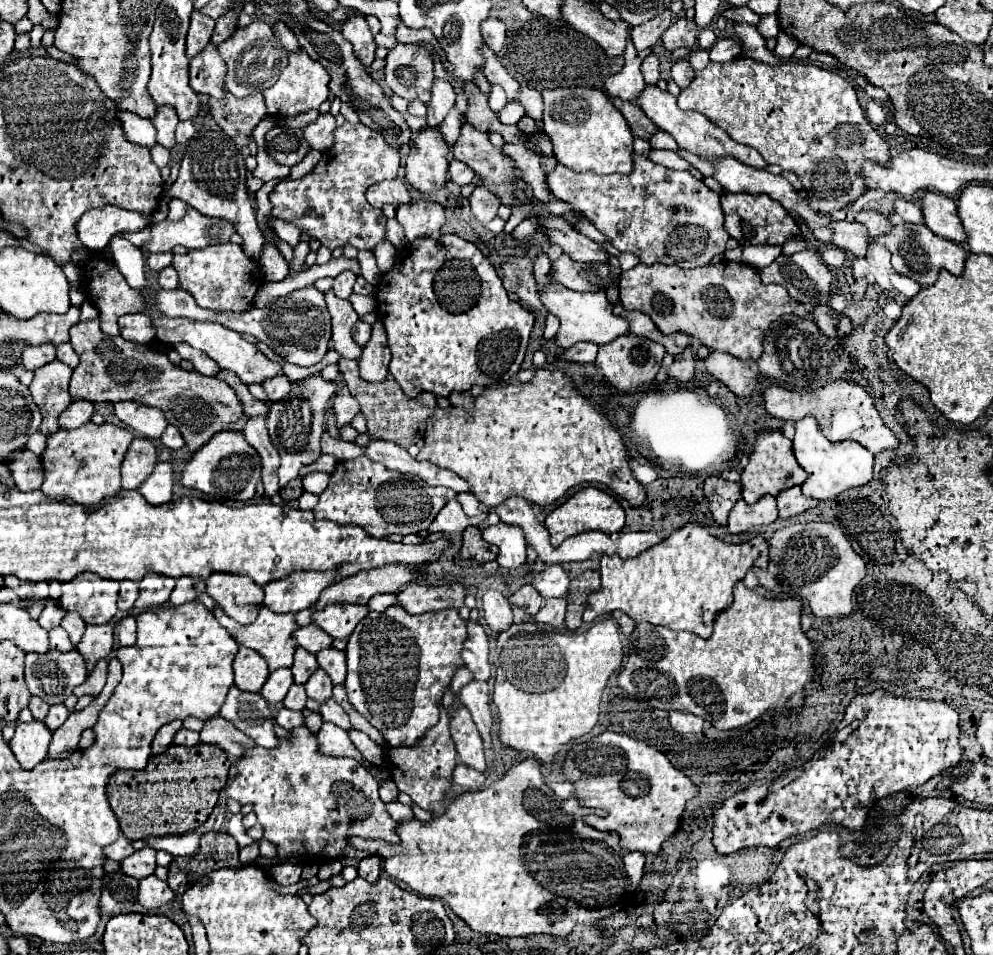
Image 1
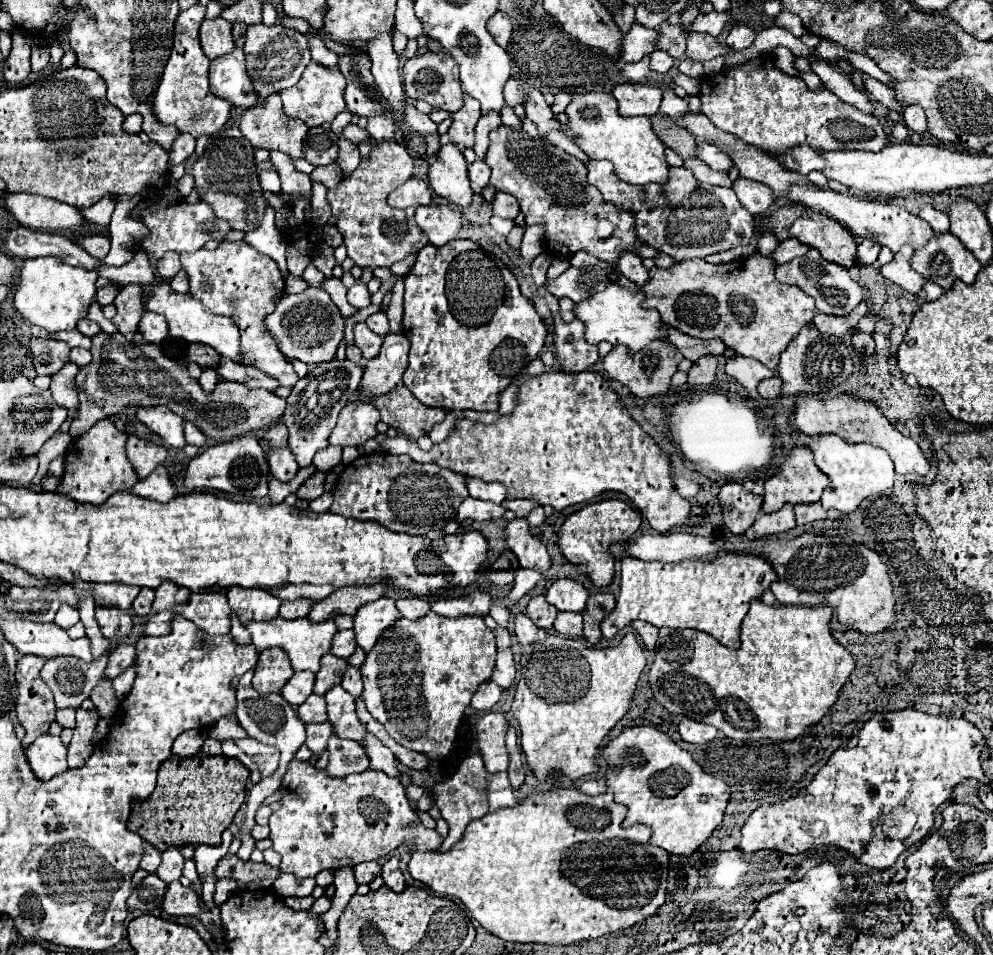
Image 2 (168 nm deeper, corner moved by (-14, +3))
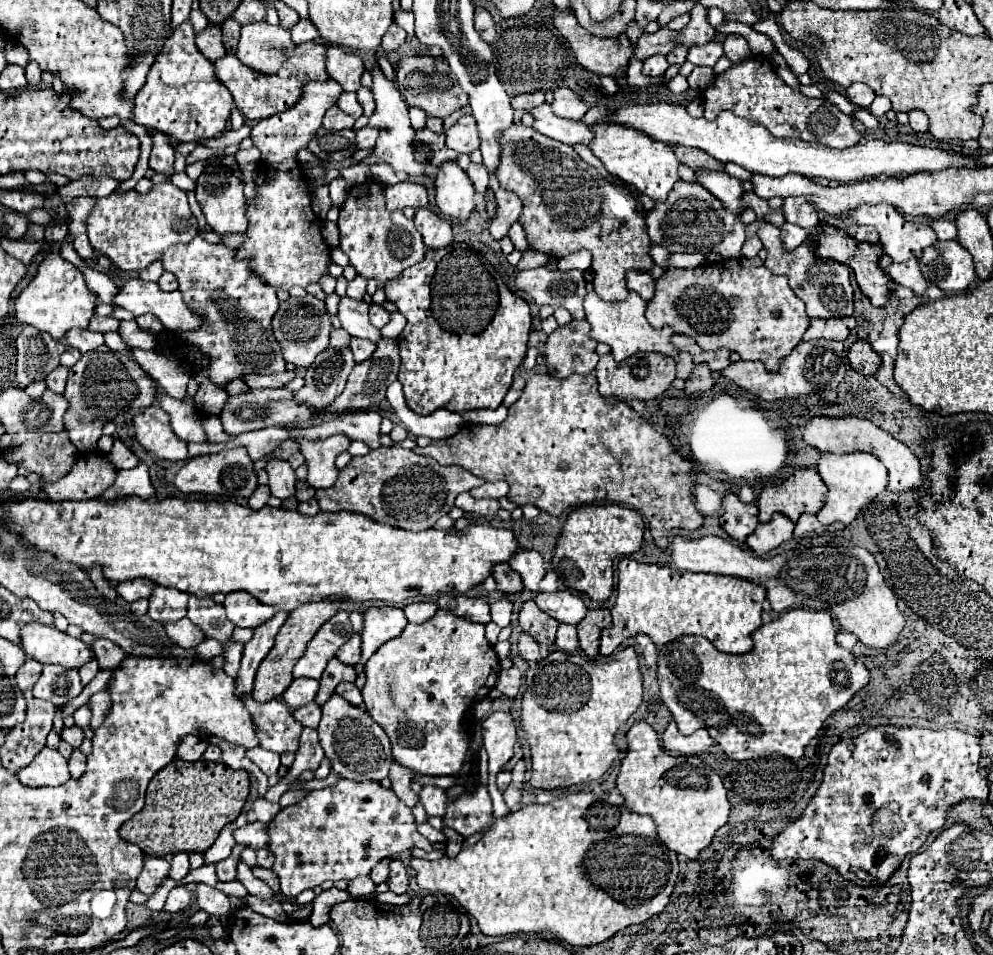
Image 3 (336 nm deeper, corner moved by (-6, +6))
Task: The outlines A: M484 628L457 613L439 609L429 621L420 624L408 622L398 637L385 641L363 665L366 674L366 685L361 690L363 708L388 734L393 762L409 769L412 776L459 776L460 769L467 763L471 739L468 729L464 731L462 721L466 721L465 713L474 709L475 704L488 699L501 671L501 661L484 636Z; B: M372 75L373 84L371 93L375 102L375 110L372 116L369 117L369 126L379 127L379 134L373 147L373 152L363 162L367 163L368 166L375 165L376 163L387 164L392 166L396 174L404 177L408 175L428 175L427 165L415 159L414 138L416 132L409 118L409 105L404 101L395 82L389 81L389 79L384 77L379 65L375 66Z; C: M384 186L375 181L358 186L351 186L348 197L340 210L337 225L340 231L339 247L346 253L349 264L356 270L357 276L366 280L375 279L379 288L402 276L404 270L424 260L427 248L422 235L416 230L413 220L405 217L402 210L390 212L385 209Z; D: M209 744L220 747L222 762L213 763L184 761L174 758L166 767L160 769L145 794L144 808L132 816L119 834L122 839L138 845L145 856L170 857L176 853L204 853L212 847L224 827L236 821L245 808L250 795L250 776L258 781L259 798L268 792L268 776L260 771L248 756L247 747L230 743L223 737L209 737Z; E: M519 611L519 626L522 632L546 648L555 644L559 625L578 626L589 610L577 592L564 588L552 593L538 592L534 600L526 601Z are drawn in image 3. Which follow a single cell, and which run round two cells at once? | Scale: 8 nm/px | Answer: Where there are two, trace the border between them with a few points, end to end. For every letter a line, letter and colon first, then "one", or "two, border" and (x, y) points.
A: one
B: one
C: one
D: two, border (222, 762), (237, 769), (242, 768), (249, 776)
E: two, border (534, 600), (539, 608), (561, 623)

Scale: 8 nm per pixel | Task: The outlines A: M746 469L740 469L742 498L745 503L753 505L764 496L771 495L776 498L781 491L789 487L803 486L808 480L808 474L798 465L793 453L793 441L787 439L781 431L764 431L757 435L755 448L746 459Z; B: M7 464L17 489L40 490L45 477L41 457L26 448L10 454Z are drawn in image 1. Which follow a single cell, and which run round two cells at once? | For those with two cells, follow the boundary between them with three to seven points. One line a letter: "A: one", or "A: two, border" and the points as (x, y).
A: one
B: one

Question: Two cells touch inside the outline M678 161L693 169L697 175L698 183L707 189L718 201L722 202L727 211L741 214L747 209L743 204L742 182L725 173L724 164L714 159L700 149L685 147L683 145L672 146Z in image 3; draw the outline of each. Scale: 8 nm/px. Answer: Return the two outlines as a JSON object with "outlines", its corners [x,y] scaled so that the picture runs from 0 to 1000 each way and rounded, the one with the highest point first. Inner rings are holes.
{"outlines":[[[[688,152],[677,153],[683,169],[686,173],[691,173],[694,177],[701,179],[721,179],[730,180],[729,172],[719,166],[705,156],[690,154]]],[[[701,179],[703,192],[712,198],[723,210],[727,212],[732,221],[746,224],[752,219],[748,214],[747,191],[730,180]]]]}

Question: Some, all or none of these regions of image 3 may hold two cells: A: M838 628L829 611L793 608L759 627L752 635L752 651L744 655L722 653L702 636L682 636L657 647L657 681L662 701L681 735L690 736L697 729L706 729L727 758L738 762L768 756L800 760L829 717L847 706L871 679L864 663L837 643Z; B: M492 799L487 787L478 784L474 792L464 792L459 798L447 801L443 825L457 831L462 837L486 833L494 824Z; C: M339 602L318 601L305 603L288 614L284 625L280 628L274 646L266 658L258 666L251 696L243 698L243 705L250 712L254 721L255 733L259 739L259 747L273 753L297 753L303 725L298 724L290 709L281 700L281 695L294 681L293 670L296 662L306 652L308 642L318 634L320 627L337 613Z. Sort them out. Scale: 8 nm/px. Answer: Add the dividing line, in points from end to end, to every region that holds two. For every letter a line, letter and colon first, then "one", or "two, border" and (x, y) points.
A: one
B: one
C: two, border (251, 696), (259, 701), (267, 701), (272, 698), (279, 699)

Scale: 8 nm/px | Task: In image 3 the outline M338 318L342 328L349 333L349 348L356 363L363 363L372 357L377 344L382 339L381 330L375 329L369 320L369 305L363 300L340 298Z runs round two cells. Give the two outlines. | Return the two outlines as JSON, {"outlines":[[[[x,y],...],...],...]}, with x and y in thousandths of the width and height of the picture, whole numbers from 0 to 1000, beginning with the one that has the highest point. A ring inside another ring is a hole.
{"outlines":[[[[346,310],[342,312],[339,330],[344,343],[353,354],[370,355],[377,360],[381,360],[386,354],[384,346],[373,339],[372,319],[368,315]]],[[[353,354],[351,364],[356,373],[356,378],[359,380],[366,380],[375,374],[378,365],[380,365],[380,360],[374,359],[370,355]]]]}

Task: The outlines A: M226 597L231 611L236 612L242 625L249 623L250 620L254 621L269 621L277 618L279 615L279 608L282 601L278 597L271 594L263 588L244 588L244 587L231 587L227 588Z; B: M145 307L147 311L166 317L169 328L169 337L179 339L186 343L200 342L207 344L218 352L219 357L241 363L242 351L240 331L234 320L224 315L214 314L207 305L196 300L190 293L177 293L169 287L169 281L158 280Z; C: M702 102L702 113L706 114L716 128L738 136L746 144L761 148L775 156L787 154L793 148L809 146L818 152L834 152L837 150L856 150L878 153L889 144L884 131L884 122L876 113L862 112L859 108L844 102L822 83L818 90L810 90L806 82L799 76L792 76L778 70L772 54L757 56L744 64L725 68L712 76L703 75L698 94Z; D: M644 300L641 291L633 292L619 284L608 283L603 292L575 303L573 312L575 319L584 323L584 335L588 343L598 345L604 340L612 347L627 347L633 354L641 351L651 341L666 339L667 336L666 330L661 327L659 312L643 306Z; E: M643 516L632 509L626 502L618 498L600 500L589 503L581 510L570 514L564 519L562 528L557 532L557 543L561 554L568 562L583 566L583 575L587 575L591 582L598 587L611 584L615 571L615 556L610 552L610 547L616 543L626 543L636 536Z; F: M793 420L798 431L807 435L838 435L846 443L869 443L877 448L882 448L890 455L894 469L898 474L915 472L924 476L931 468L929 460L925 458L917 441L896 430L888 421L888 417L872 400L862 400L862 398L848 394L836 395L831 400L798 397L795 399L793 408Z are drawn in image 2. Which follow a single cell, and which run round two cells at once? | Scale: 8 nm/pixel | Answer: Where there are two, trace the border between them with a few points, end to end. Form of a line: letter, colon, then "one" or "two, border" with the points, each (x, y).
A: one
B: one
C: one
D: one
E: one
F: one

